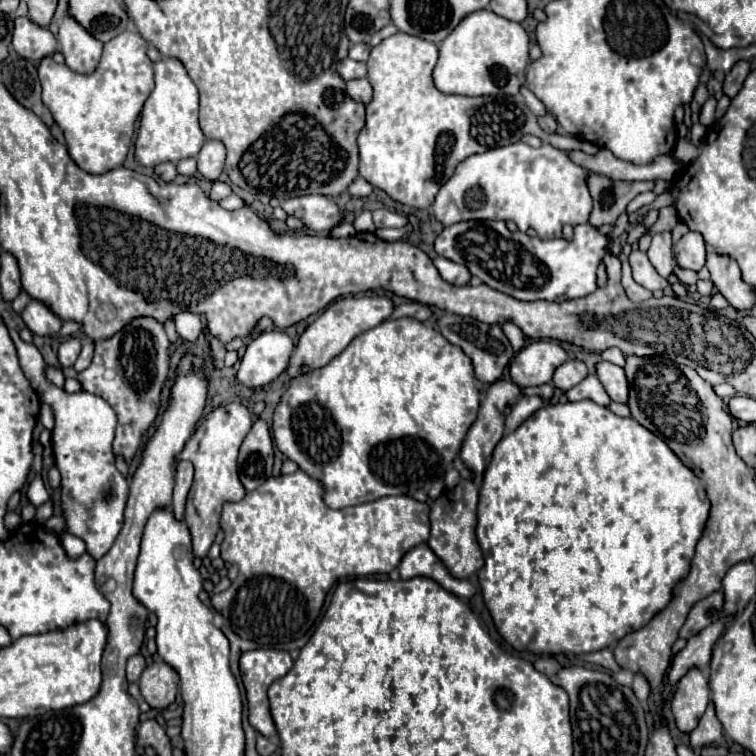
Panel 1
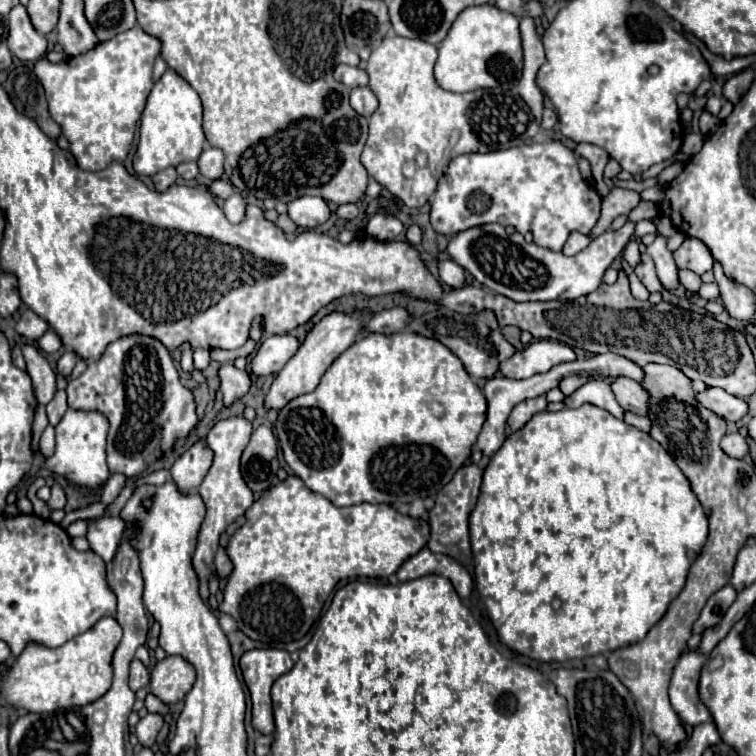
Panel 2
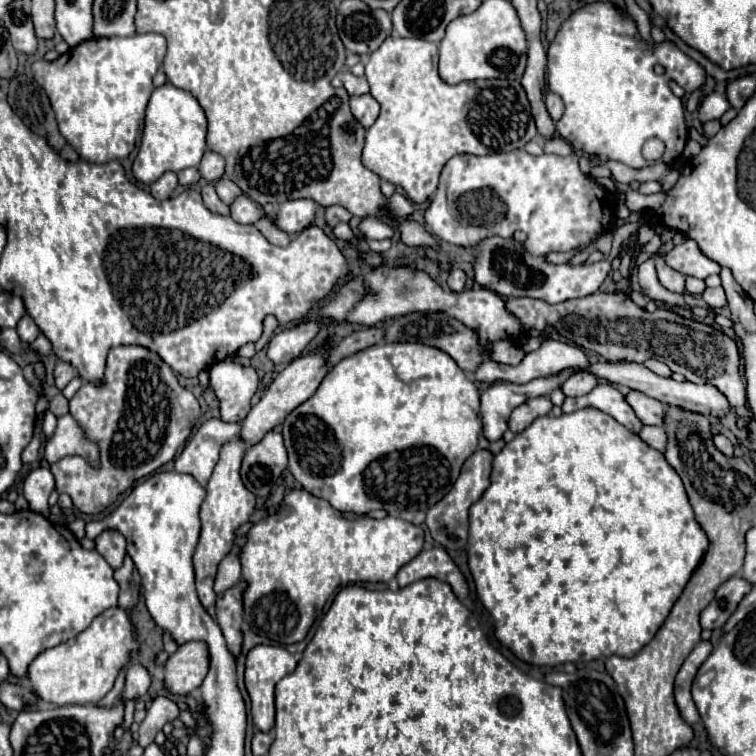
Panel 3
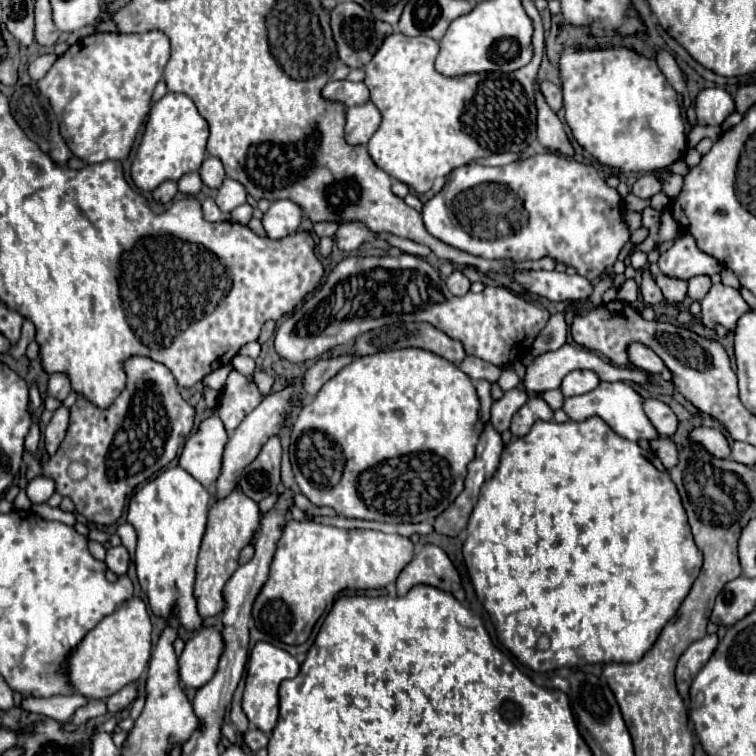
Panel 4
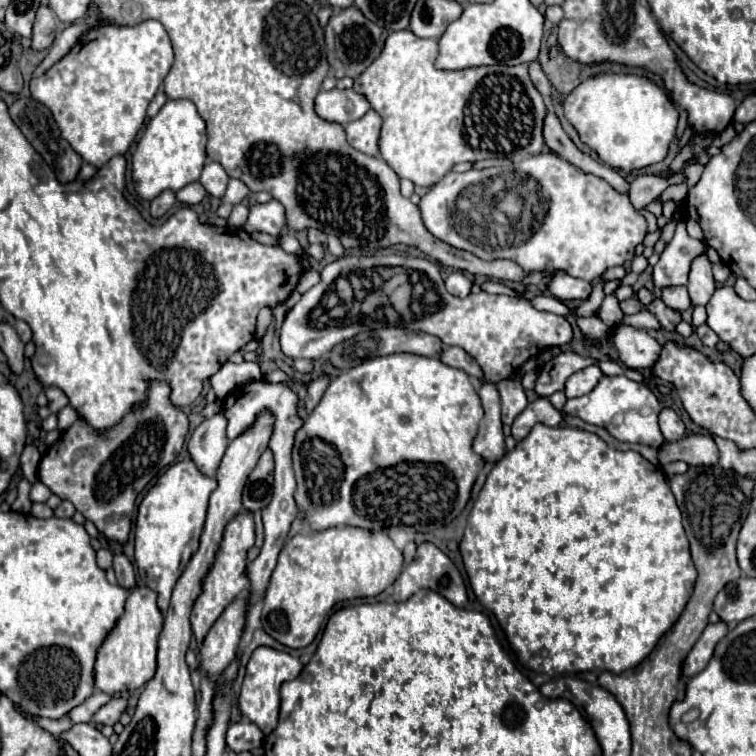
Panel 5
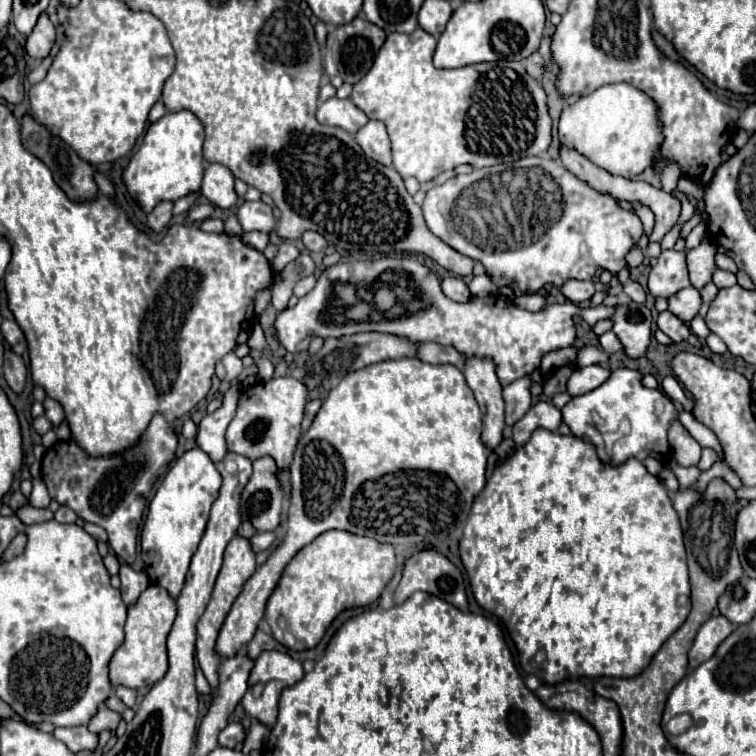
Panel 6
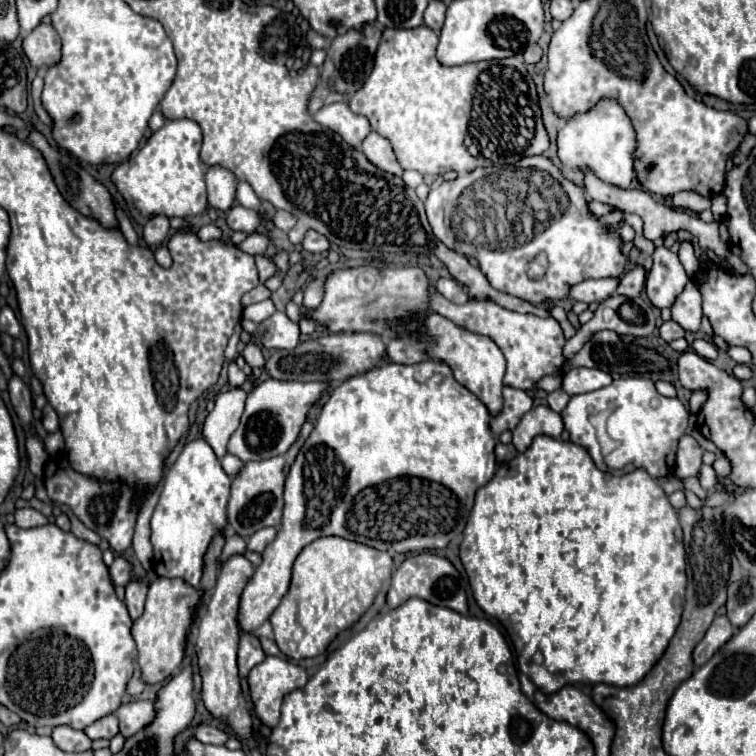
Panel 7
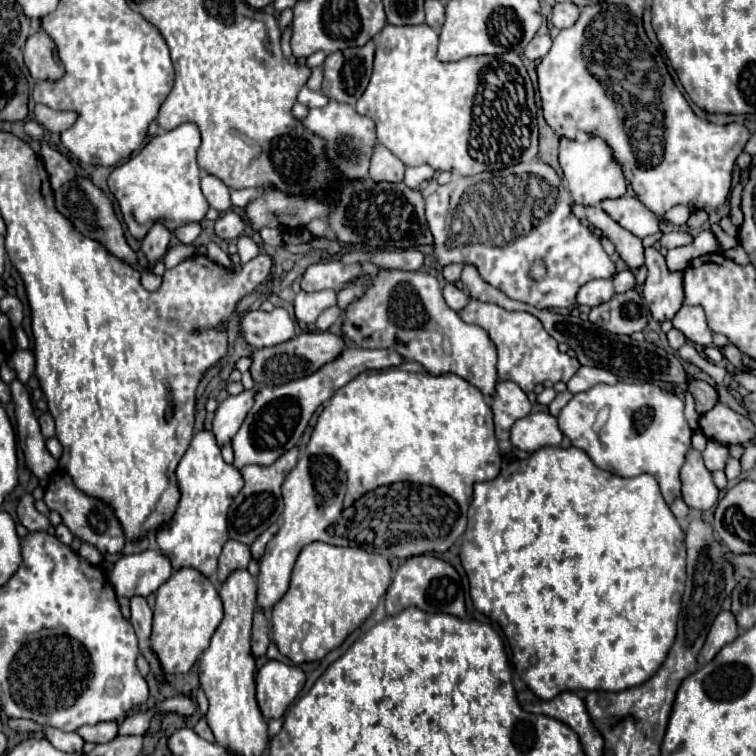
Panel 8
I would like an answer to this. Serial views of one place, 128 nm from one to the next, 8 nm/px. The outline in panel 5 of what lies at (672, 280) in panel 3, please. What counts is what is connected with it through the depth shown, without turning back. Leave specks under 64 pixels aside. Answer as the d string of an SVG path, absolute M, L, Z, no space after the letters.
M686 286L664 288L664 290L662 290L662 302L664 302L668 308L676 310L676 312L684 312L684 310L688 310L688 308L692 306Z

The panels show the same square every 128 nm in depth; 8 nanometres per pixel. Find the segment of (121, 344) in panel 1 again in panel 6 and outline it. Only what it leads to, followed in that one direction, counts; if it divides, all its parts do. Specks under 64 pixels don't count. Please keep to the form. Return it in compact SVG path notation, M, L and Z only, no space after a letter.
M156 414L140 442L118 456L90 458L72 440L56 442L42 458L42 480L52 500L72 508L84 522L102 526L108 532L108 544L114 554L132 564L146 500L154 482L166 472L168 460L174 458L176 444L178 438L170 424Z

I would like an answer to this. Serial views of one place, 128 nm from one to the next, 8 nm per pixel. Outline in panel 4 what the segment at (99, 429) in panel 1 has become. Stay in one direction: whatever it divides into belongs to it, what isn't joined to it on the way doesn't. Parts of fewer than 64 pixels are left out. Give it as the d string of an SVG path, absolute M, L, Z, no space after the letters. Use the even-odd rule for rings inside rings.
M60 406L54 414L52 420L48 422L46 430L44 430L44 438L46 438L46 450L52 456L52 452L56 452L56 448L60 446L60 440L64 438L64 432L68 428L68 410L64 406ZM116 546L108 550L106 556L106 566L116 574L116 576L124 576L128 572L128 564L130 564L130 556L128 550L124 546Z

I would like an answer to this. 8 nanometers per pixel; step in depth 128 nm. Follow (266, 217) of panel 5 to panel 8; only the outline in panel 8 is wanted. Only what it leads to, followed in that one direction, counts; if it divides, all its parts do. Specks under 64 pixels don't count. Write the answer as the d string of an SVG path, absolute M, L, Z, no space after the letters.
M232 210L224 212L214 224L214 232L222 240L236 240L242 234L242 230L244 230L244 220L242 220L242 216L238 216Z

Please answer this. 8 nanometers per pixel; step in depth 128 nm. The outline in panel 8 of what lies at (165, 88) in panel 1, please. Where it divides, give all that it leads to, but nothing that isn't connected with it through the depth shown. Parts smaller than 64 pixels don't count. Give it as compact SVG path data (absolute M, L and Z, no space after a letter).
M186 122L170 132L154 136L136 156L114 168L110 174L110 192L118 200L124 222L130 234L140 240L148 226L162 222L170 232L184 224L200 222L206 216L208 202L200 187L200 168L196 164L196 150L201 134L196 124Z

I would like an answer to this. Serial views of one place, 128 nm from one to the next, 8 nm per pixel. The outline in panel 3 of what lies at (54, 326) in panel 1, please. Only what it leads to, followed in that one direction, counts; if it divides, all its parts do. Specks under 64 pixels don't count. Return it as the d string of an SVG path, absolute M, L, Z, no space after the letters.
M26 314L26 316L22 316L22 320L20 320L20 324L18 324L16 332L18 332L20 340L22 340L22 342L26 342L26 344L34 342L34 340L36 340L36 336L40 334L38 326L34 324L34 320L32 320L28 314Z

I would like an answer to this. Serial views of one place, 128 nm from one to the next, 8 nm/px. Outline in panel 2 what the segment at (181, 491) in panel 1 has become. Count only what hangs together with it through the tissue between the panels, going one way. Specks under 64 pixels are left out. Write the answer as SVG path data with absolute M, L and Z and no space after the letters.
M200 438L194 446L190 446L170 468L172 480L184 492L194 492L202 484L208 468L212 466L214 452L208 448L206 438Z

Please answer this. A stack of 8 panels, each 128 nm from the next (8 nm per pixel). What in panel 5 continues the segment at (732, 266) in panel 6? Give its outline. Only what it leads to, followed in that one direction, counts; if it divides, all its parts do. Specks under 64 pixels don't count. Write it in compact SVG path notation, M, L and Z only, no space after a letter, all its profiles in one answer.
M722 261L713 264L712 270L716 286L724 284L732 273L730 267Z

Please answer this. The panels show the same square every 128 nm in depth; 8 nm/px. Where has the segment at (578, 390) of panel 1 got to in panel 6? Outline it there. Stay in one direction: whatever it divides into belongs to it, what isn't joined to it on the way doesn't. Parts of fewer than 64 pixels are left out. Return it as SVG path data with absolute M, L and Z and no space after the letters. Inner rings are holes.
M620 368L614 370L610 374L610 378L598 386L596 390L582 394L582 396L574 396L564 408L562 408L562 420L564 424L568 424L570 432L576 438L582 438L586 442L590 442L596 452L600 462L604 462L604 442L602 442L602 432L606 430L616 430L620 426L620 422L628 418L630 422L630 434L620 438L614 444L614 464L622 464L628 458L636 458L636 460L646 460L648 456L654 456L658 462L668 464L670 460L670 444L668 444L668 430L670 424L674 420L678 420L678 410L674 408L672 400L660 390L652 390L646 388L642 384L642 374L638 370L628 370L628 368ZM614 414L614 416L612 416ZM608 418L608 420L606 420ZM618 418L618 420L616 420ZM604 424L614 424L610 428L606 428ZM618 424L618 426L616 426Z

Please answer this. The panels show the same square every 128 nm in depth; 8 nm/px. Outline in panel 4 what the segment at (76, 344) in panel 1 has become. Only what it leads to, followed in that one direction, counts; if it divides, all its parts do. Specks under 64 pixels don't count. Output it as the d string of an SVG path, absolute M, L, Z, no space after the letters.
M52 374L50 376L50 382L48 382L48 396L54 396L56 400L64 400L68 394L72 392L70 388L70 382L64 374Z

